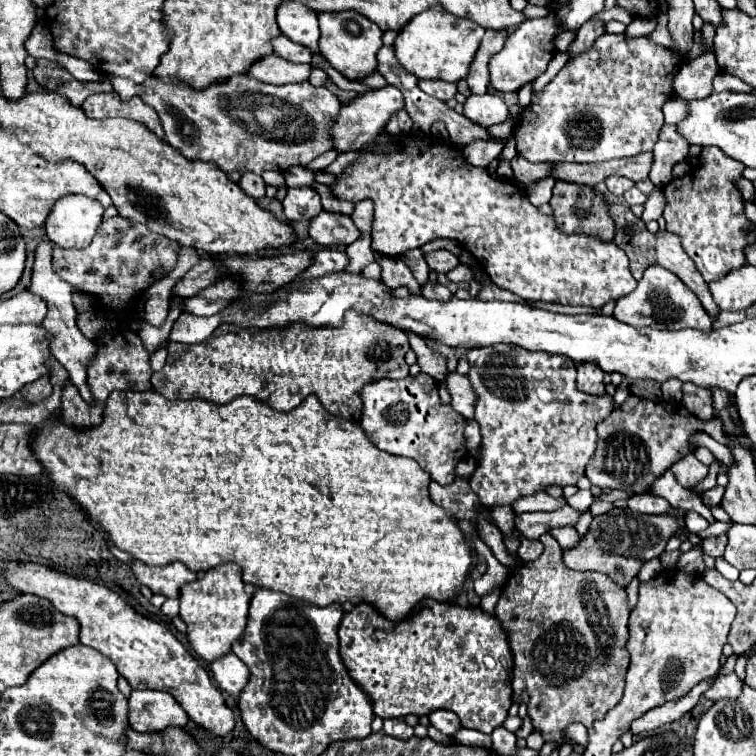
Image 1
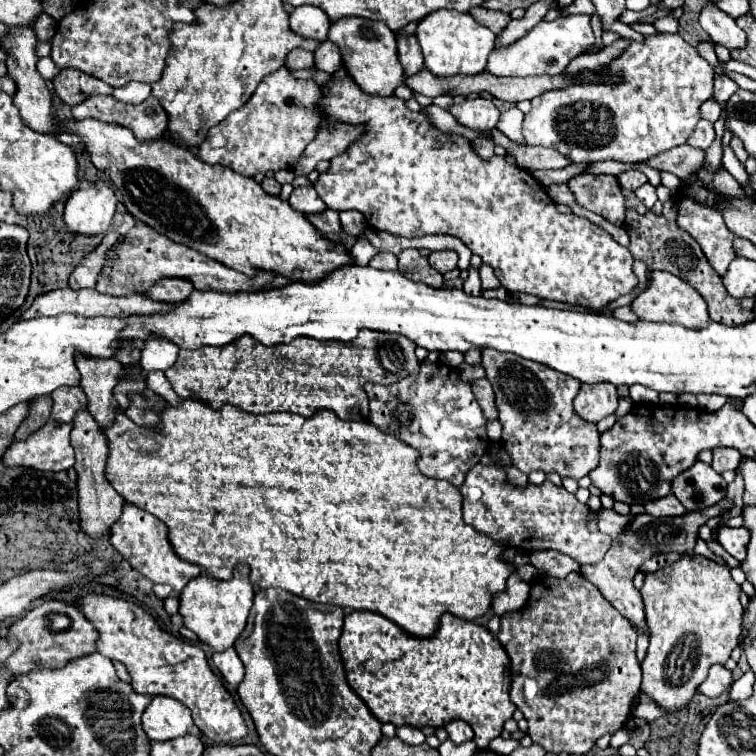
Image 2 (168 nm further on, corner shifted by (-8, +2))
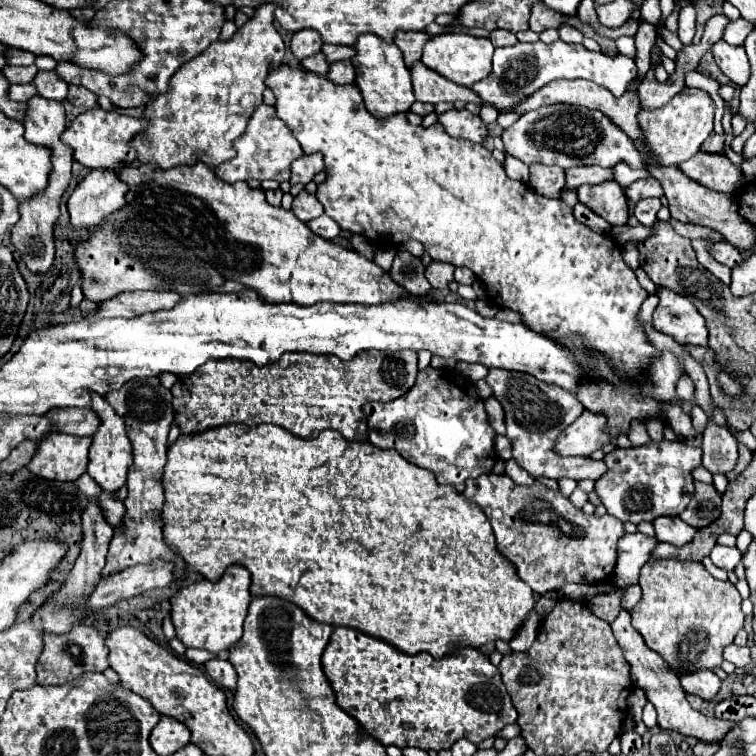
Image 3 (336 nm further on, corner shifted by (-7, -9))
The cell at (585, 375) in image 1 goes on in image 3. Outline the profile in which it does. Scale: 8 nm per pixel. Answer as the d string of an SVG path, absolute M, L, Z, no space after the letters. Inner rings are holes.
M584 409L584 413L562 431L556 441L558 455L592 455L596 449L612 441L612 435L606 431L608 417L604 413L592 413Z

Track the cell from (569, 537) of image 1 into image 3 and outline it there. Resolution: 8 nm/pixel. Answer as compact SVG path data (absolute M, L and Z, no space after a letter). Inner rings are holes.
M484 473L484 475L476 477L476 479L468 479L468 481L466 481L466 489L464 489L464 497L466 497L468 501L476 503L478 507L482 507L482 511L486 513L486 517L488 517L490 523L492 523L492 529L494 529L494 535L496 535L496 543L498 543L498 551L500 551L508 561L512 561L512 563L516 565L520 579L522 579L524 583L528 583L528 585L532 587L532 591L544 595L546 591L560 589L564 583L570 583L570 581L574 581L574 583L602 583L602 581L610 581L610 579L612 579L612 569L614 569L614 565L616 565L616 541L620 539L620 535L624 535L624 527L622 527L622 523L620 523L616 517L608 513L601 517L596 515L584 515L584 513L582 513L580 509L576 509L576 507L570 503L570 499L564 497L558 489L552 491L552 489L544 487L542 483L534 483L532 487L524 487L524 485L514 483L508 475L494 475L494 473Z

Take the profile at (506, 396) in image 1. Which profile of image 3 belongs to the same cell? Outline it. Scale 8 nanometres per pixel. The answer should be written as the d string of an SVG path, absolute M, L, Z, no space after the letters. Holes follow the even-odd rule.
M490 369L486 375L486 383L492 387L494 397L502 403L504 413L506 413L506 437L512 443L512 457L516 459L516 463L526 469L530 475L534 477L550 477L550 479L574 479L574 481L582 481L582 479L600 479L606 473L606 463L604 461L594 461L590 457L560 457L554 451L556 439L560 437L560 433L584 411L584 405L576 399L576 395L568 393L568 391L560 391L560 389L552 389L550 395L544 395L546 389L550 389L546 383L536 381L532 375L524 375L520 371L504 371L504 369ZM512 381L522 381L520 385L512 385ZM524 383L528 383L530 387L522 387ZM534 385L534 387L532 387ZM540 389L540 391L538 391ZM556 405L558 411L562 413L558 419L552 417L552 411L548 411L548 407Z

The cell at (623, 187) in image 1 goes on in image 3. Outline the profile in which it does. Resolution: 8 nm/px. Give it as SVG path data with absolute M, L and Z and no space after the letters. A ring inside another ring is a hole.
M654 177L634 181L632 185L626 187L626 197L632 203L638 203L640 199L646 199L646 197L662 197L662 195L664 195L664 191L660 187L660 181L656 181Z

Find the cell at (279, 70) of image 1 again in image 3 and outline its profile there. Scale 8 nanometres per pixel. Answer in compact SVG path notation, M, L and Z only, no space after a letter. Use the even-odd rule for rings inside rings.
M316 53L316 55L312 55L312 57L306 57L306 59L302 61L302 67L304 67L306 71L310 71L310 73L324 75L324 73L328 71L328 61L324 59L322 53Z

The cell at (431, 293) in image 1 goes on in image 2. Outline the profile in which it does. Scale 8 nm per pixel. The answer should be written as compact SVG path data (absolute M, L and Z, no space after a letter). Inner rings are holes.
M413 248L403 250L397 258L399 258L399 272L407 276L409 280L417 280L417 282L437 286L437 288L443 286L443 276L431 268L427 258L423 258L419 250L413 250Z

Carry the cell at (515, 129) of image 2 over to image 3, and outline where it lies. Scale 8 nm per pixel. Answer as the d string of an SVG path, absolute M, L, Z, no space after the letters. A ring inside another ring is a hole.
M540 163L530 165L530 187L534 187L544 197L560 197L564 189L564 169L546 167Z

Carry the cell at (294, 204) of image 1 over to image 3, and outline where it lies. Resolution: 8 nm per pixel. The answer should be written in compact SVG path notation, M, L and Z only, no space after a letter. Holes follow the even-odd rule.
M302 191L300 195L296 195L296 197L294 197L294 203L292 203L292 213L294 213L300 221L308 223L308 221L316 219L318 215L322 215L324 211L322 211L320 201L318 201L312 193Z

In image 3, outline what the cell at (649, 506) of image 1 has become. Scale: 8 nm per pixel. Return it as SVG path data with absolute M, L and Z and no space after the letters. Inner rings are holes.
M660 517L660 519L654 519L652 525L658 541L666 541L676 547L682 547L684 543L692 541L692 535L696 533L696 529L684 523L680 517Z

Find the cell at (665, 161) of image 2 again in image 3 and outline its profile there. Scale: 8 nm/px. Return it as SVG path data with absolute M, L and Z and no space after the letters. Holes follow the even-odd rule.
M698 151L678 167L696 183L718 193L732 193L734 185L740 179L740 169L724 153L712 155Z

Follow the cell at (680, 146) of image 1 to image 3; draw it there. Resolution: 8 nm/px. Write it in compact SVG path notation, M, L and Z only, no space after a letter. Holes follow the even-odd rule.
M712 133L700 147L700 151L706 151L706 153L722 153L724 149L724 135L716 135Z

